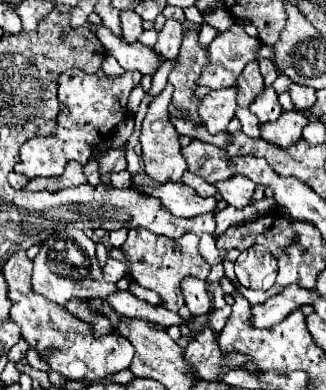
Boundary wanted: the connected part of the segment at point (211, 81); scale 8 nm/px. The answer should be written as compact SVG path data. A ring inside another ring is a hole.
M231 25L227 31L219 33L209 45L209 67L203 69L199 85L221 89L233 87L249 61L257 59L261 43L249 37L241 25Z

